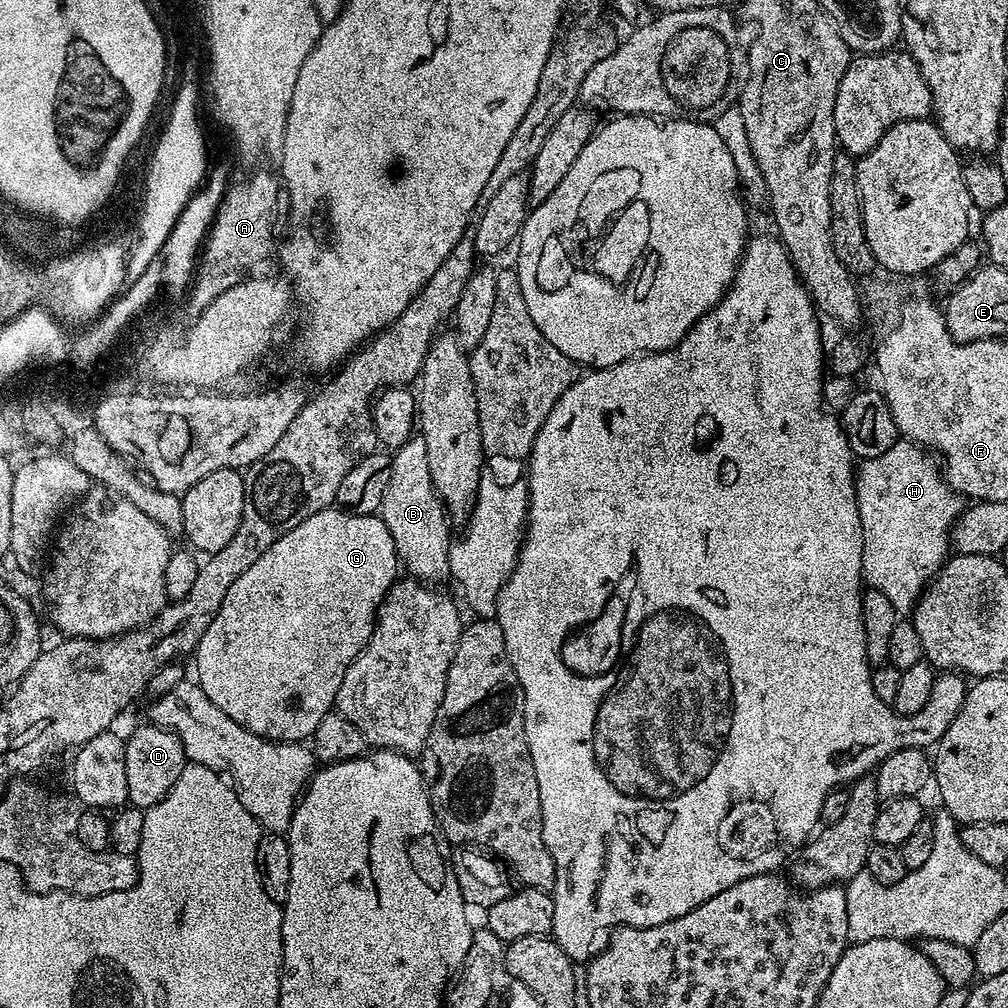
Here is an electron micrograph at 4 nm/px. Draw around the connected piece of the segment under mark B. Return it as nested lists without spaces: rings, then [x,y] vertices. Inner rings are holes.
[[[413,434],[412,437],[391,453],[392,469],[390,482],[386,486],[386,494],[382,494],[379,517],[383,520],[386,530],[390,530],[390,538],[394,538],[394,550],[399,563],[409,577],[415,578],[429,586],[439,585],[439,580],[448,580],[450,576],[450,554],[454,536],[448,533],[450,517],[444,510],[440,495],[436,493],[434,478],[430,476],[430,461],[426,456],[426,442],[423,435]]]

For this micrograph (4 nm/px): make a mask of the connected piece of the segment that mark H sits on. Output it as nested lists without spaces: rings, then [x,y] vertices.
[[[900,438],[886,450],[886,454],[863,461],[856,473],[856,501],[862,518],[863,583],[871,591],[890,598],[890,606],[894,606],[898,614],[911,613],[932,577],[949,559],[952,528],[962,511],[960,493],[948,487],[937,461],[935,464],[931,458],[919,444]]]

